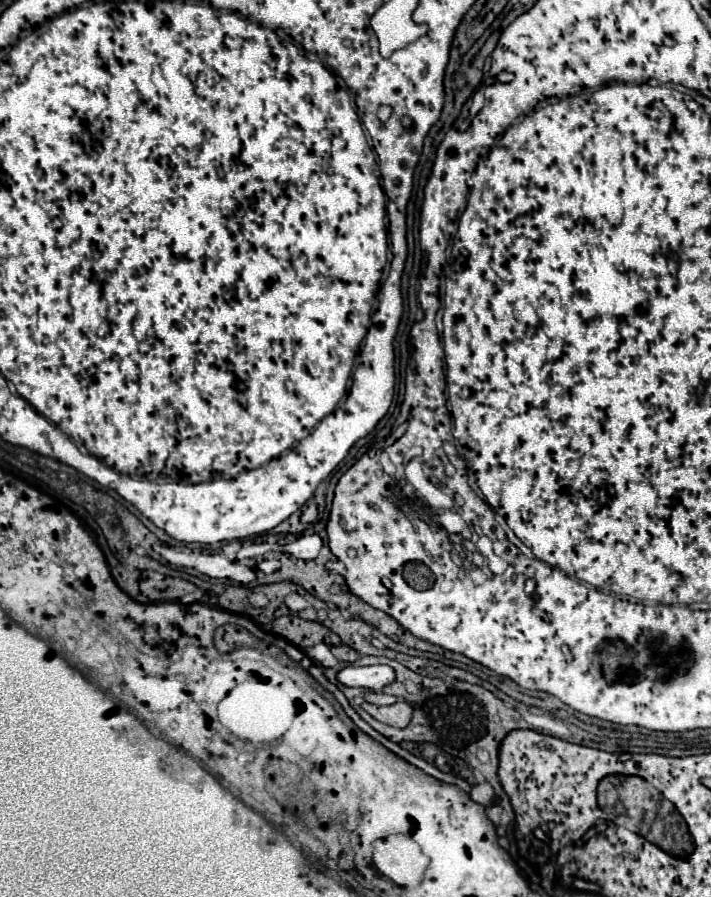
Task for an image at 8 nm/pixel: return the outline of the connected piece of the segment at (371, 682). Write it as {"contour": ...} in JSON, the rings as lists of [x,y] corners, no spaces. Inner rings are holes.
{"contour":[[[348,665],[338,671],[336,679],[346,687],[364,687],[364,689],[380,691],[382,687],[394,681],[394,671],[388,665],[374,665],[374,667]]]}

